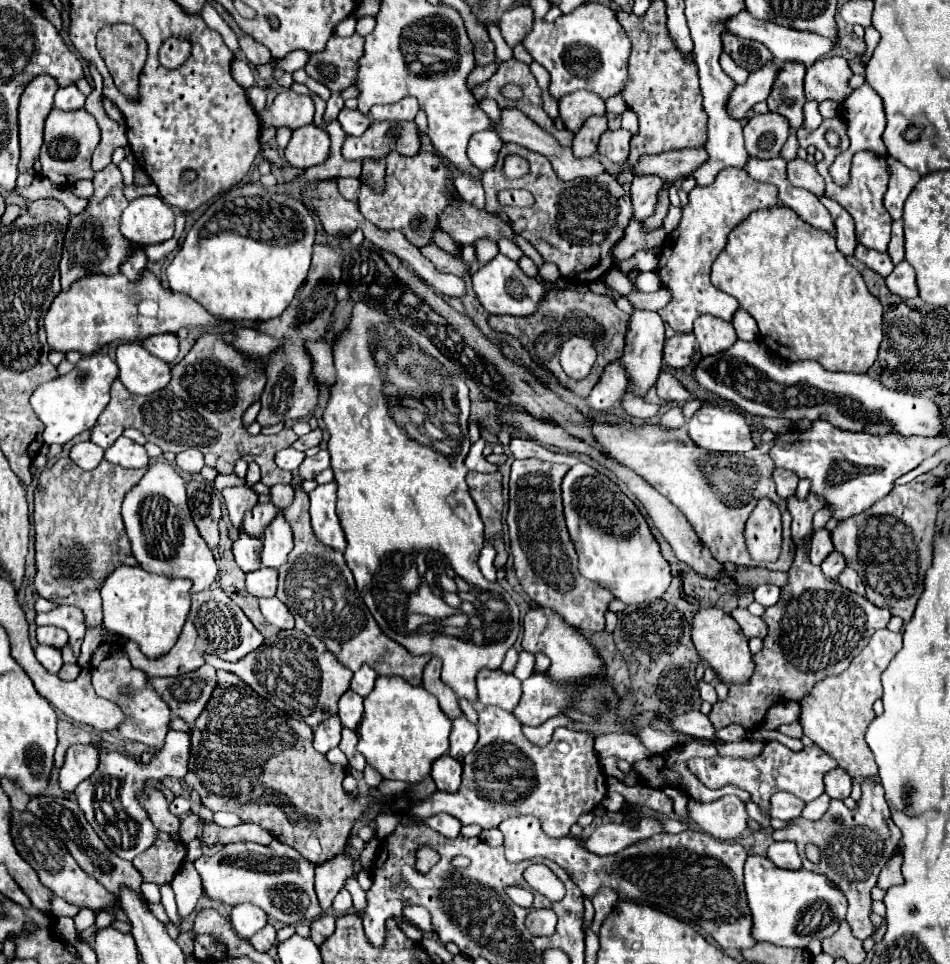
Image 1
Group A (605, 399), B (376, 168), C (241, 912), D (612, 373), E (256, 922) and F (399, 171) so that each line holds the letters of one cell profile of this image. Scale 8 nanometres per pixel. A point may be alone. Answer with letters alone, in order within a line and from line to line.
A D
B
C E
F

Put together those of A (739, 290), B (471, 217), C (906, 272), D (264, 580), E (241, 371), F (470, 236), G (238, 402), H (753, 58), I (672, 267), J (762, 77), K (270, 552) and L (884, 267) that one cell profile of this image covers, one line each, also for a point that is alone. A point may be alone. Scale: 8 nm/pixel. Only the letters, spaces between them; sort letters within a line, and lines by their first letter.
A
B F
C
D
E G
H
I
J
K
L

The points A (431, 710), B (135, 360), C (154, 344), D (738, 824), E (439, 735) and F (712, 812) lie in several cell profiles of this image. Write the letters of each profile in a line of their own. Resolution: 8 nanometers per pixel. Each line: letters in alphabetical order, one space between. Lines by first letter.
A E
B
C
D F

